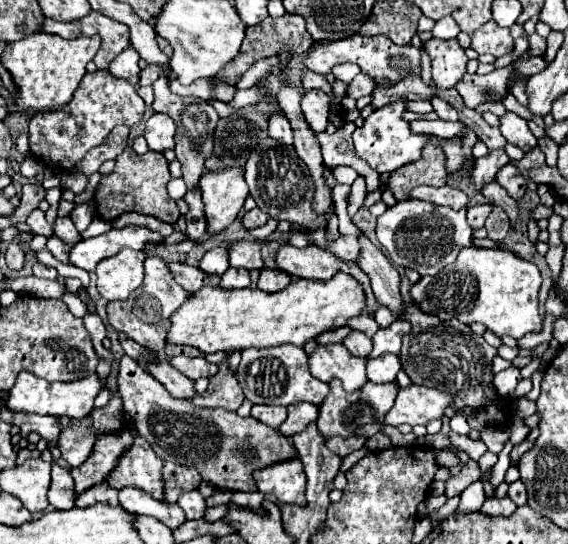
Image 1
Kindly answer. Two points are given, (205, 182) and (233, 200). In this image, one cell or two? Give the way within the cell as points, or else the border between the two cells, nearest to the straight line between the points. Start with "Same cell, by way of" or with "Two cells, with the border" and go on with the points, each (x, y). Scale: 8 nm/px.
Same cell, by way of (215, 201)

